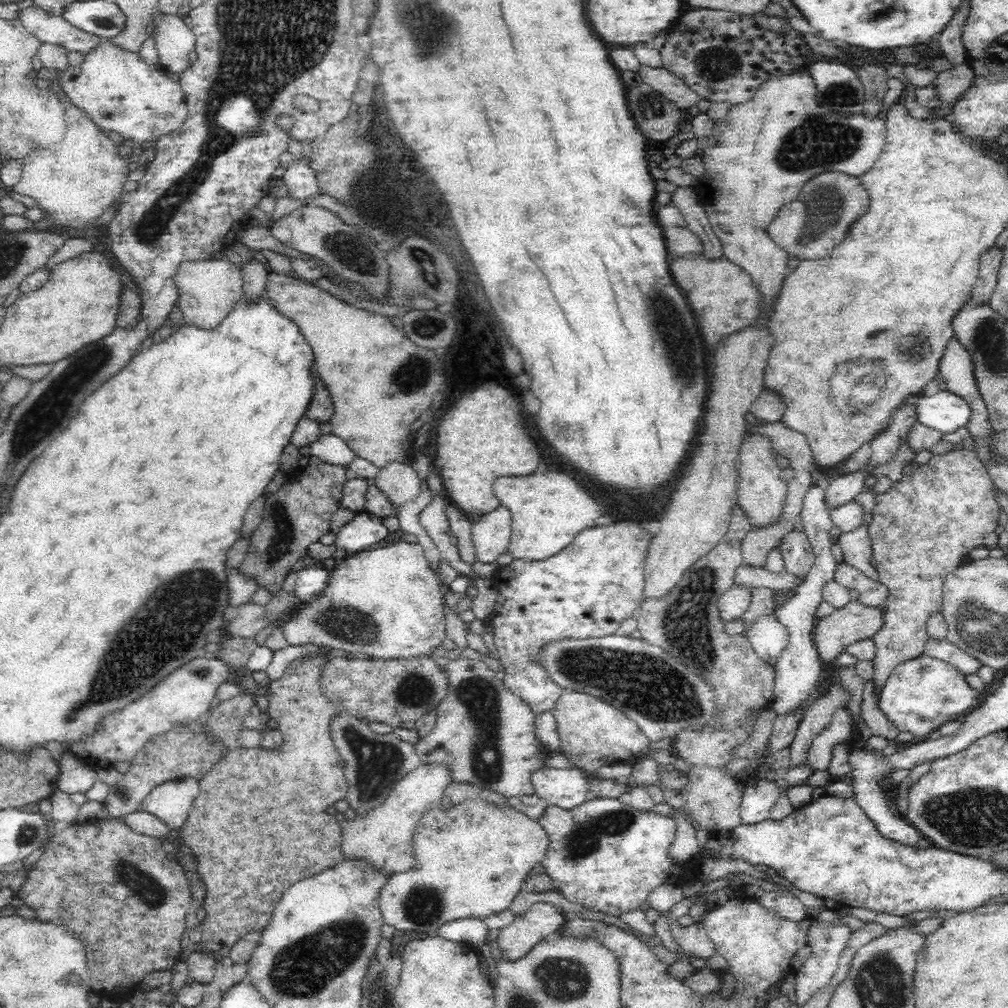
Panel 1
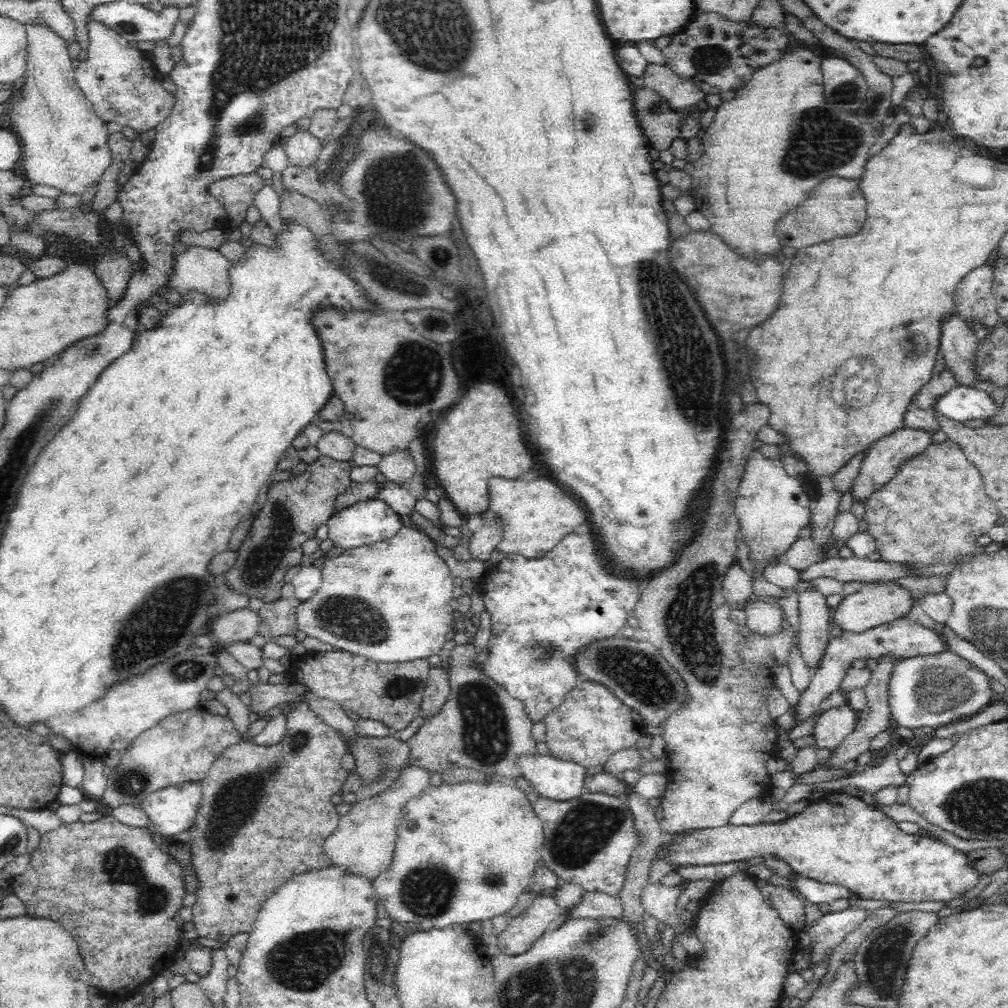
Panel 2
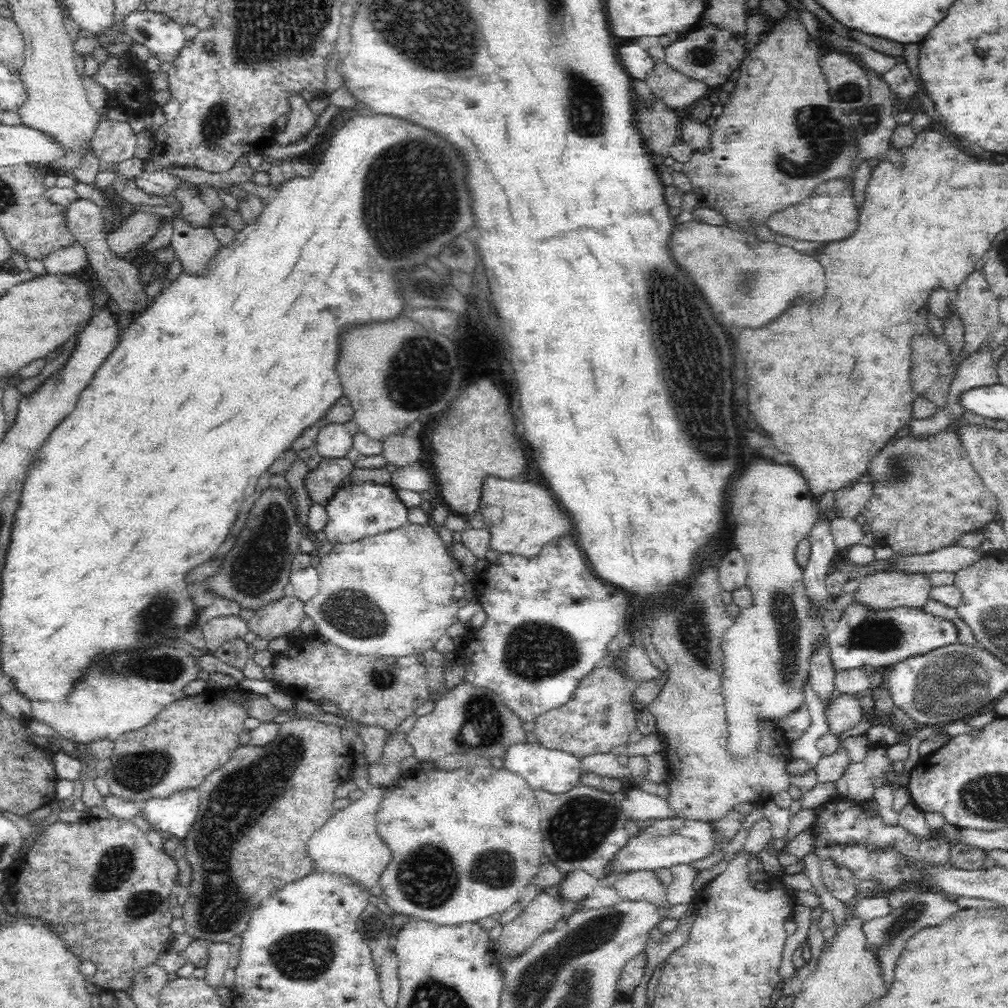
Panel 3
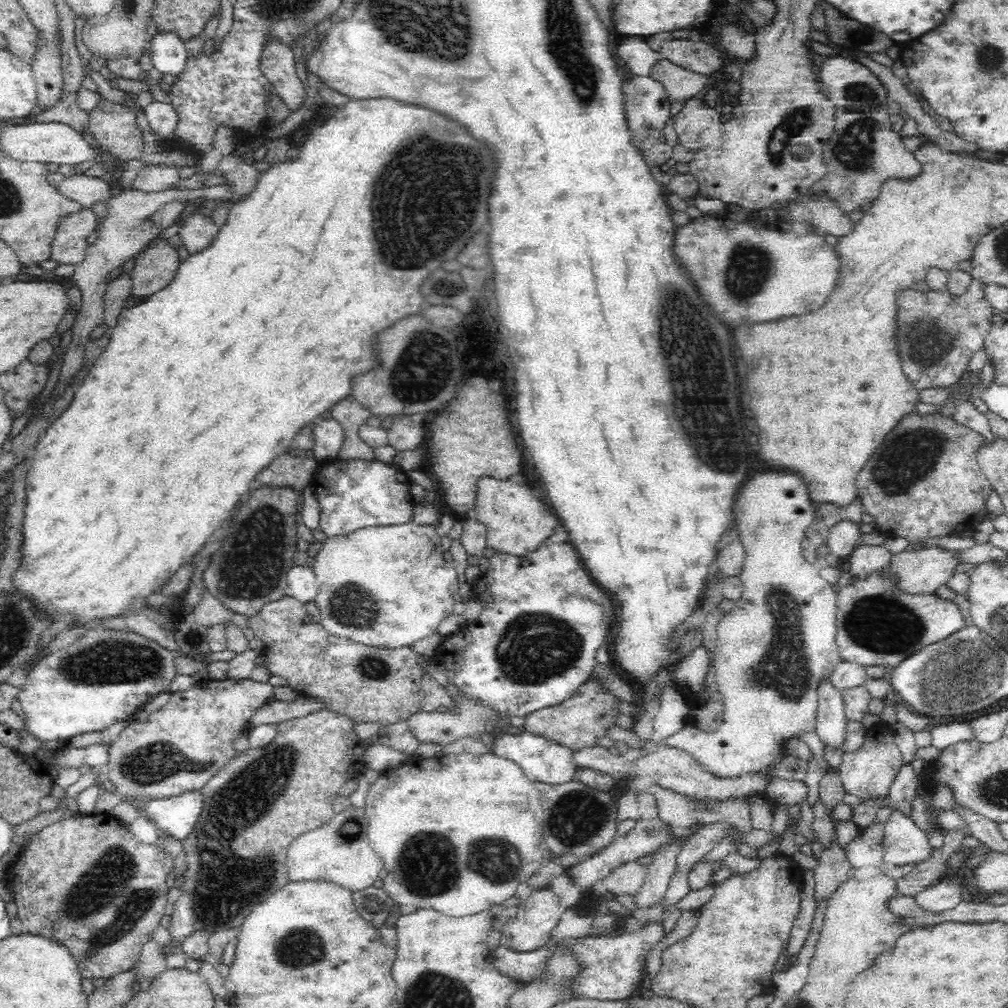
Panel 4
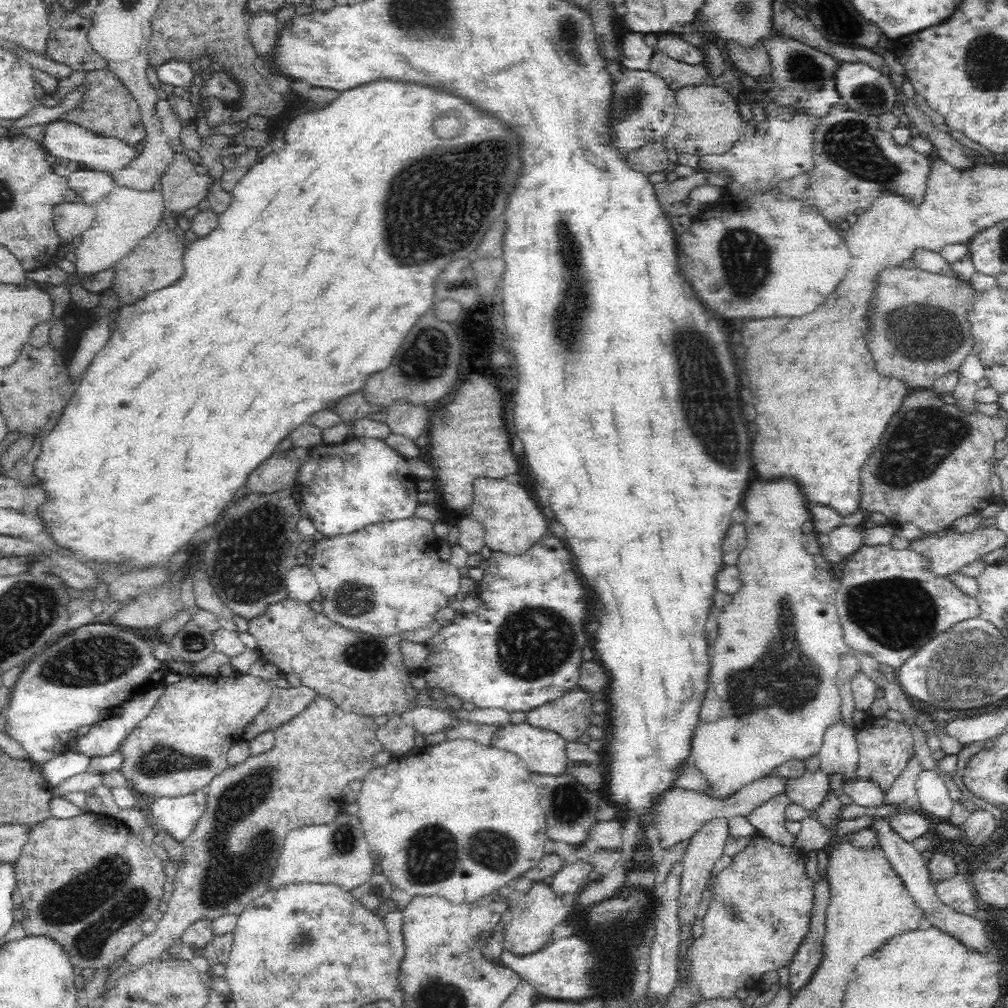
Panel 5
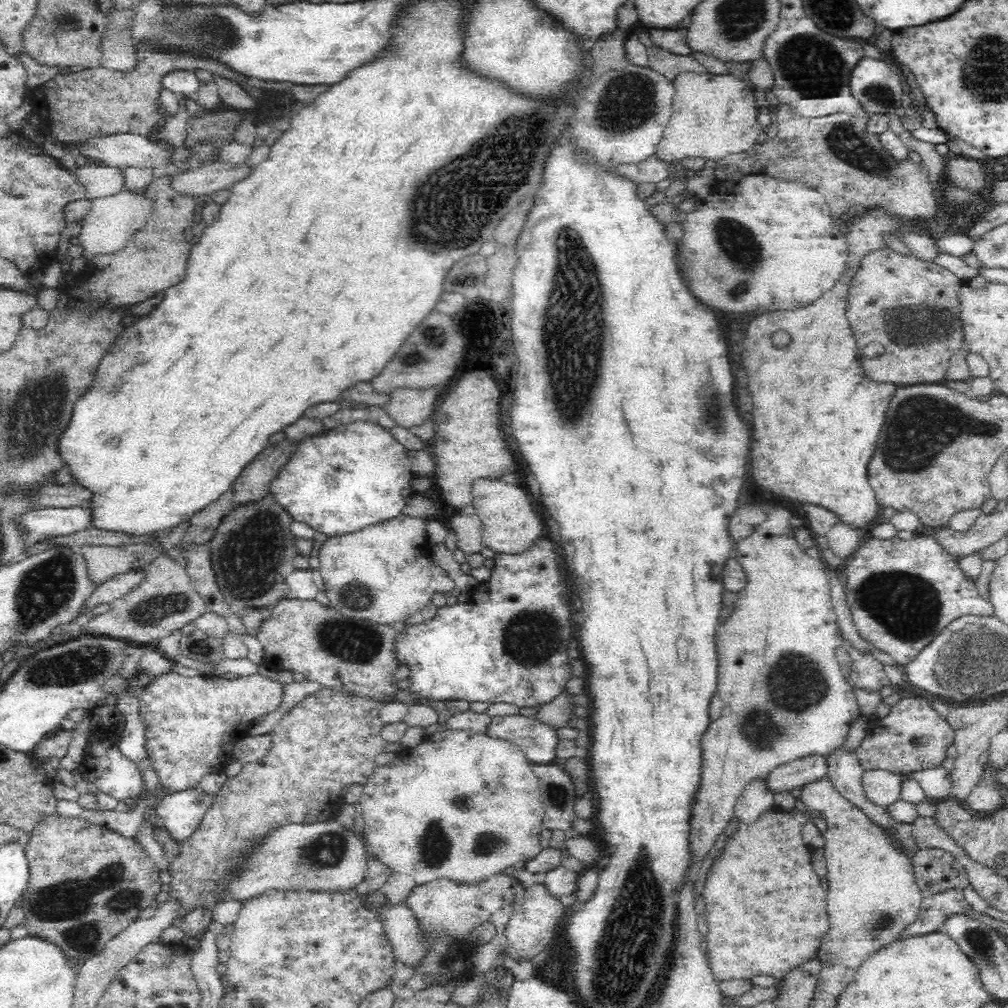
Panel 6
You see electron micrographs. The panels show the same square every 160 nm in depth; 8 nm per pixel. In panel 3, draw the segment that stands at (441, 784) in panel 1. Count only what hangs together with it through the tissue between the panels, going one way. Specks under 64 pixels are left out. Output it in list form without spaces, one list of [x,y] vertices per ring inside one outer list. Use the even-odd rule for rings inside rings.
[[[364,786],[359,799],[336,811],[318,832],[308,838],[306,848],[314,872],[328,872],[332,876],[340,876],[360,884],[366,889],[379,885],[382,872],[391,860],[389,848],[376,836],[375,831],[374,813],[381,794],[381,788]]]

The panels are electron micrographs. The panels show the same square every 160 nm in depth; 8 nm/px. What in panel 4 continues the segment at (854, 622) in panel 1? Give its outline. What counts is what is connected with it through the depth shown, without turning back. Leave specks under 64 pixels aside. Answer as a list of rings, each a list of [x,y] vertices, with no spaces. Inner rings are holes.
[[[941,547],[920,548],[920,550],[908,550],[898,553],[892,553],[891,564],[888,568],[884,568],[887,576],[892,573],[892,576],[900,578],[900,589],[911,593],[934,593],[936,588],[946,585],[948,580],[954,574],[954,568],[963,561],[960,559],[960,552],[947,550]]]

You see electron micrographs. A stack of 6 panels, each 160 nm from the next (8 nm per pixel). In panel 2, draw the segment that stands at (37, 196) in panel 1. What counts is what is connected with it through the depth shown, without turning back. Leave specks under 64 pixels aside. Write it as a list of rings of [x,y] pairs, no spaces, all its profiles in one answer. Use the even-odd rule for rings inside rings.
[[[26,22],[23,26],[27,33],[24,88],[20,92],[20,100],[16,100],[16,103],[14,101],[14,108],[10,110],[10,122],[23,141],[24,156],[19,165],[29,185],[44,184],[61,193],[76,193],[81,196],[85,186],[94,181],[99,182],[103,170],[112,163],[107,143],[107,122],[96,114],[96,109],[76,83],[76,65],[68,54],[67,40],[45,24]]]

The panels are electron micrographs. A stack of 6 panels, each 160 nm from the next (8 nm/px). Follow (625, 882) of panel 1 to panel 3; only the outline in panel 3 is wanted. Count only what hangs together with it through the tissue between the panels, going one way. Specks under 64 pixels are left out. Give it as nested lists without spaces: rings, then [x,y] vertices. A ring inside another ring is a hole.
[[[576,785],[563,793],[534,789],[541,812],[541,833],[543,853],[549,862],[567,874],[582,869],[588,874],[602,879],[604,865],[626,844],[625,822],[621,802],[610,793],[584,785]]]

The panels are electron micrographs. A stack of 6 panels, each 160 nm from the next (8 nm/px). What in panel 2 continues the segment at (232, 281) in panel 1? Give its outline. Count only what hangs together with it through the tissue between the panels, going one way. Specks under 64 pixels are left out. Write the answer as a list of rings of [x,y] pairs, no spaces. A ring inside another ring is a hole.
[[[186,245],[174,259],[170,282],[180,294],[188,289],[200,289],[214,299],[228,294],[230,261],[218,249]]]

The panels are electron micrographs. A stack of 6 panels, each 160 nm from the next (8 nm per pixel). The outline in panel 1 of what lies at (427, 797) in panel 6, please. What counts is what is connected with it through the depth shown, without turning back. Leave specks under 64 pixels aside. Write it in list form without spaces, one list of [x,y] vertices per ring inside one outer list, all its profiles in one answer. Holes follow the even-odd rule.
[[[474,797],[452,803],[448,810],[440,805],[426,807],[412,829],[409,845],[414,868],[388,876],[379,890],[379,908],[384,923],[396,931],[426,932],[432,936],[448,922],[464,918],[484,919],[508,910],[530,870],[541,862],[549,838],[536,819],[508,802],[496,804]]]

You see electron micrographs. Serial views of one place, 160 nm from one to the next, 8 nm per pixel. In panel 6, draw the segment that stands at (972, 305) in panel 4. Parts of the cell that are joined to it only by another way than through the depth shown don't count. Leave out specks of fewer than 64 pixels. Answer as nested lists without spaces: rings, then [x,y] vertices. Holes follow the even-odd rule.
[[[889,246],[867,252],[849,280],[845,306],[845,314],[856,338],[856,352],[870,342],[879,342],[885,348],[884,354],[874,360],[858,356],[864,374],[876,380],[876,383],[901,386],[942,382],[946,377],[952,353],[964,344],[958,298],[961,281],[935,260],[927,261],[914,255],[904,256]]]

